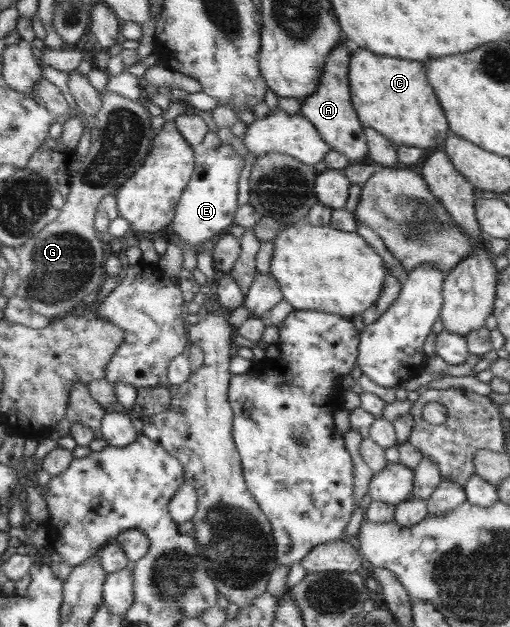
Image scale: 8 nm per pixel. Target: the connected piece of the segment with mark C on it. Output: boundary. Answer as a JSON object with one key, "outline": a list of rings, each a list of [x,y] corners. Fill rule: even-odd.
{"outline":[[[357,48],[350,52],[348,66],[350,101],[363,126],[377,130],[381,136],[395,142],[395,147],[413,146],[430,151],[443,145],[449,134],[447,122],[419,62],[371,54],[369,50]]]}

